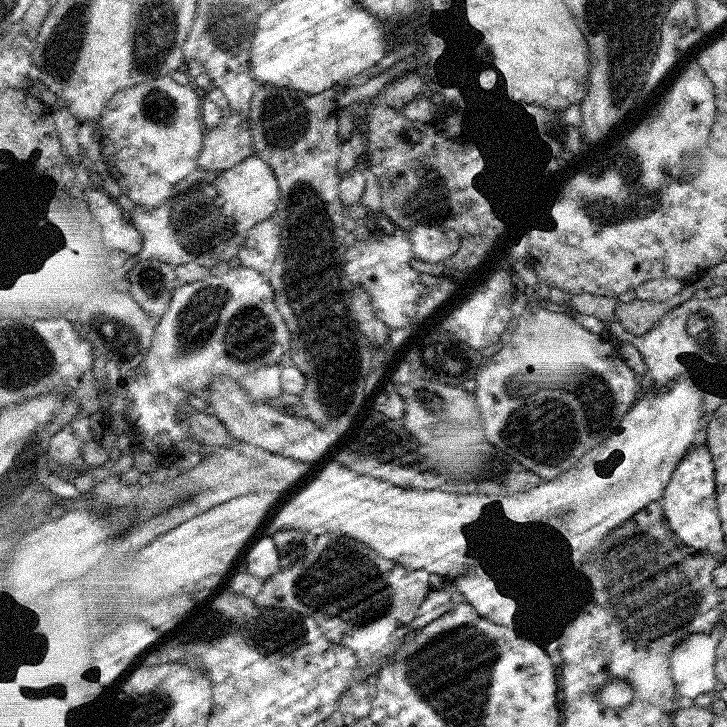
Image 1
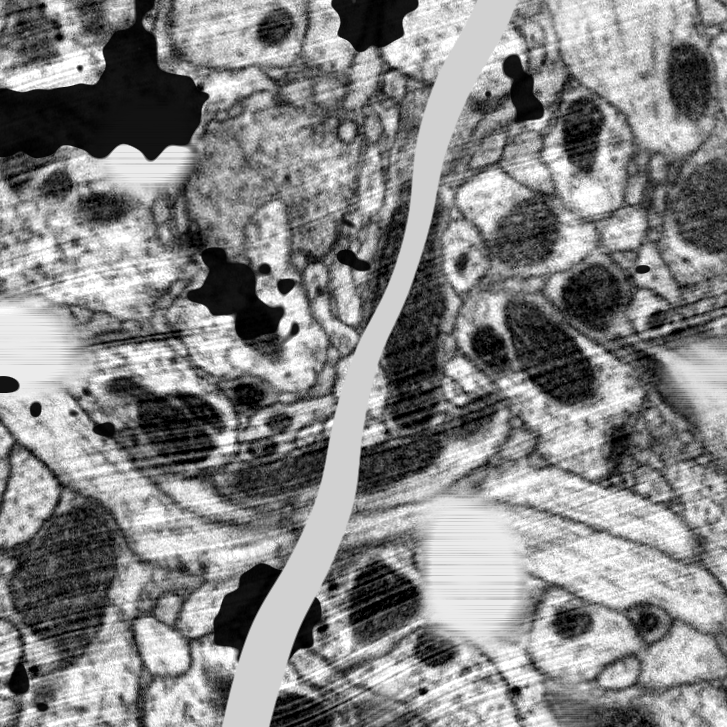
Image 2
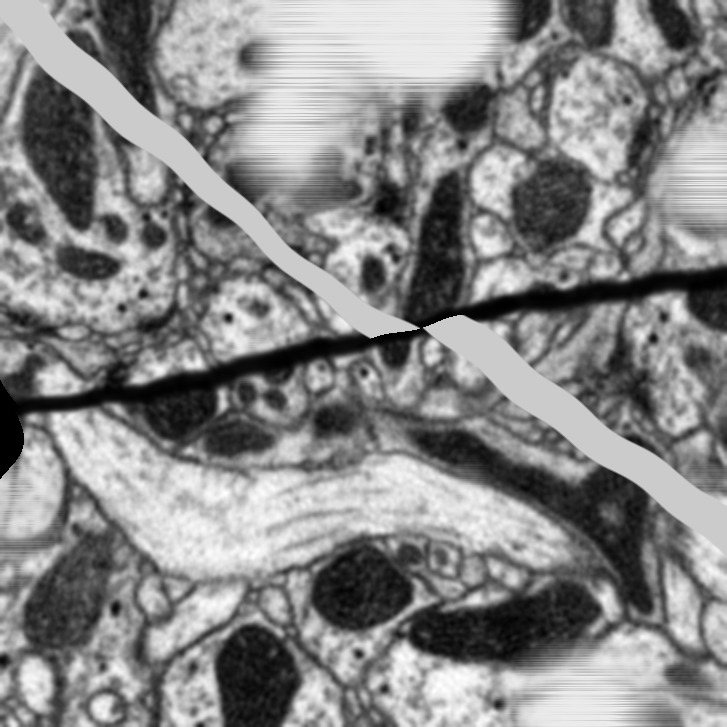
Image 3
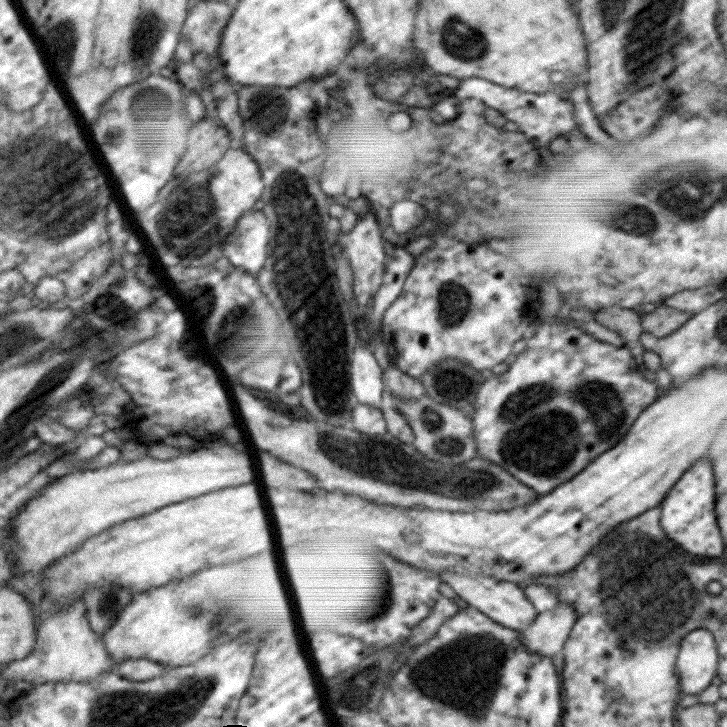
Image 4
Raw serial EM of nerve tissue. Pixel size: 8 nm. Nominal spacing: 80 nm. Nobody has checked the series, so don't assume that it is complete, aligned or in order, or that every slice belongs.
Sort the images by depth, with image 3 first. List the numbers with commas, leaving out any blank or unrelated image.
3, 1, 4, 2

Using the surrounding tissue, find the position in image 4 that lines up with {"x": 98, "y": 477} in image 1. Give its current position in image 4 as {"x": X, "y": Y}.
{"x": 84, "y": 446}

